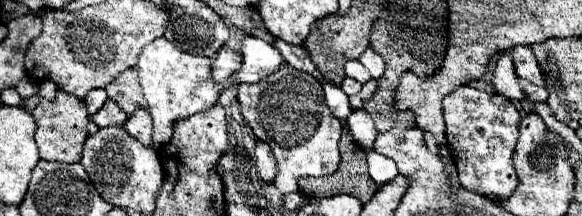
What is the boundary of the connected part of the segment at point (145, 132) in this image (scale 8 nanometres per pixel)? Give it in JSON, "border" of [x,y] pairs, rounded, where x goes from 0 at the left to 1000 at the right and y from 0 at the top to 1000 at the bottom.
{"border":[[[249,500],[232,509],[232,519],[218,546],[218,565],[215,565],[211,593],[222,611],[222,630],[229,630],[232,648],[239,648],[242,667],[259,676],[263,565],[259,565],[259,537],[256,537],[256,509],[249,509]]]}

